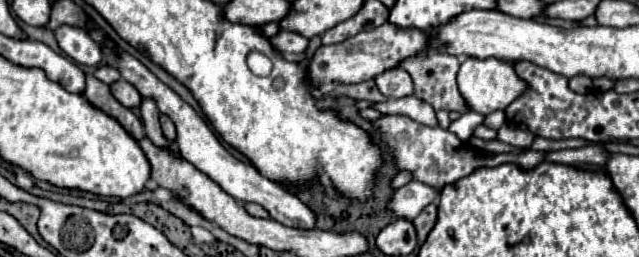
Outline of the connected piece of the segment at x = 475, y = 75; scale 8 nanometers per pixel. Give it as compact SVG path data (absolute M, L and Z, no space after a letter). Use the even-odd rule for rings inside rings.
M467 57L461 63L457 83L465 101L471 105L473 111L481 115L489 115L491 111L497 111L497 109L507 109L519 95L523 95L523 87L527 87L527 83L523 83L523 79L515 75L515 67L511 63L493 59L493 57L491 59Z

